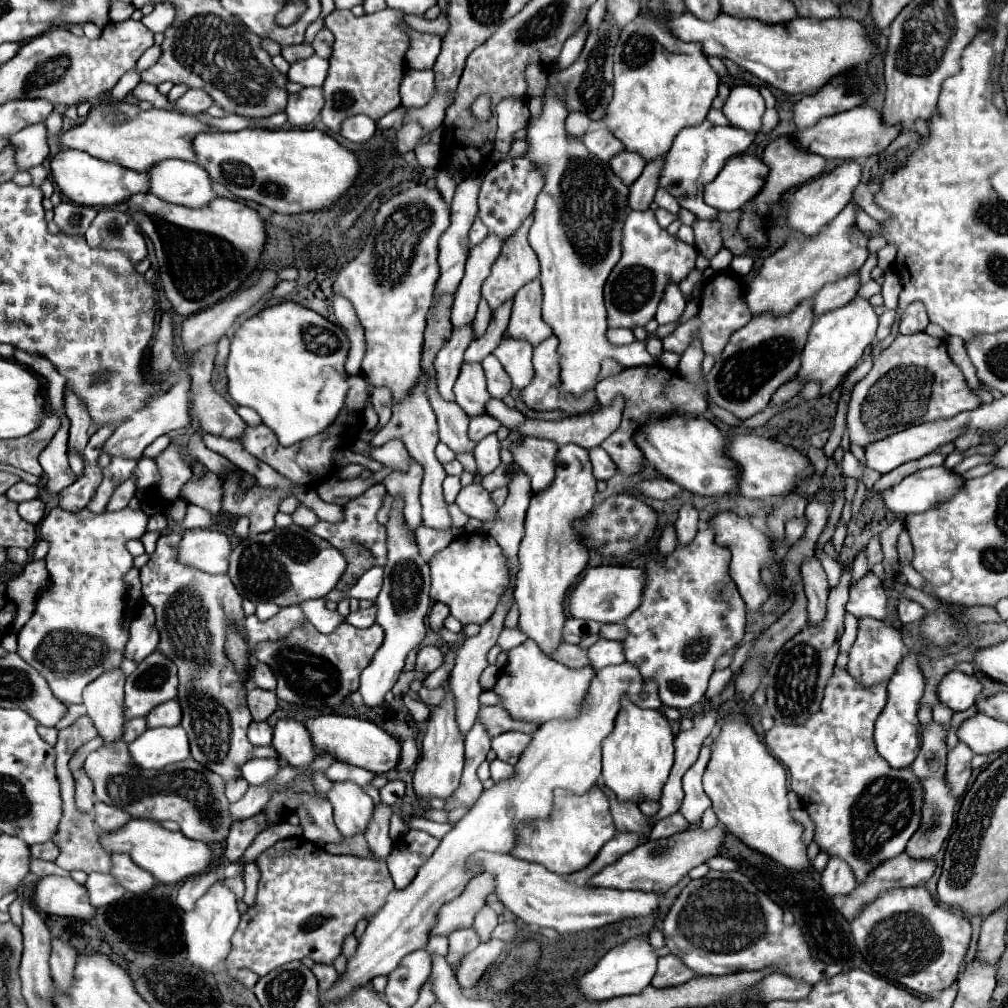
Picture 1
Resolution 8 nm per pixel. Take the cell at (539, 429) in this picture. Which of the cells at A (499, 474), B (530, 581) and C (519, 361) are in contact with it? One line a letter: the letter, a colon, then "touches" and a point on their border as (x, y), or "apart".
A: apart
B: touches (575, 444)
C: apart

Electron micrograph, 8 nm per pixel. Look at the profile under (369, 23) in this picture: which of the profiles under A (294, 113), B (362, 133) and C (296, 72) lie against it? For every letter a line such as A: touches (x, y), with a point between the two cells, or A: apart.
A: touches (323, 103)
B: touches (357, 114)
C: touches (326, 74)

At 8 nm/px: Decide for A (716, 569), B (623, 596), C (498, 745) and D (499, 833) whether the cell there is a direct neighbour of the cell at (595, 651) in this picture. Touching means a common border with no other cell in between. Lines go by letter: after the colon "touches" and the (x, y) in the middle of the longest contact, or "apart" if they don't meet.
A: touches (624, 650)
B: apart
C: apart
D: touches (610, 664)

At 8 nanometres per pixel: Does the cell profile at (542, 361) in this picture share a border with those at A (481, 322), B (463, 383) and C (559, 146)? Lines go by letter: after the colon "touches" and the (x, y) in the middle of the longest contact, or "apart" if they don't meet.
A: apart
B: apart
C: touches (559, 373)

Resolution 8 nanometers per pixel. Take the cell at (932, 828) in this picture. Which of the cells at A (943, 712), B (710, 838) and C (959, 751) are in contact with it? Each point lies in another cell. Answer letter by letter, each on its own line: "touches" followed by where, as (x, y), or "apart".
A: touches (940, 725)
B: apart
C: touches (945, 779)

